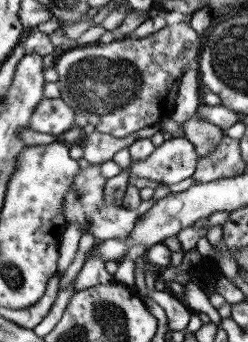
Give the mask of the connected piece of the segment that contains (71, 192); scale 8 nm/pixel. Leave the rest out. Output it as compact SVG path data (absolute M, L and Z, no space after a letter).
M89 164L89 169L80 169L77 177L73 177L69 189L62 195L62 216L66 223L74 221L78 223L82 233L90 233L94 239L108 240L118 239L125 240L132 230L134 221L138 218L138 213L148 210L155 201L153 198L141 200L138 208L128 210L120 206L108 205L103 202L103 185L105 177L99 173L99 165Z

